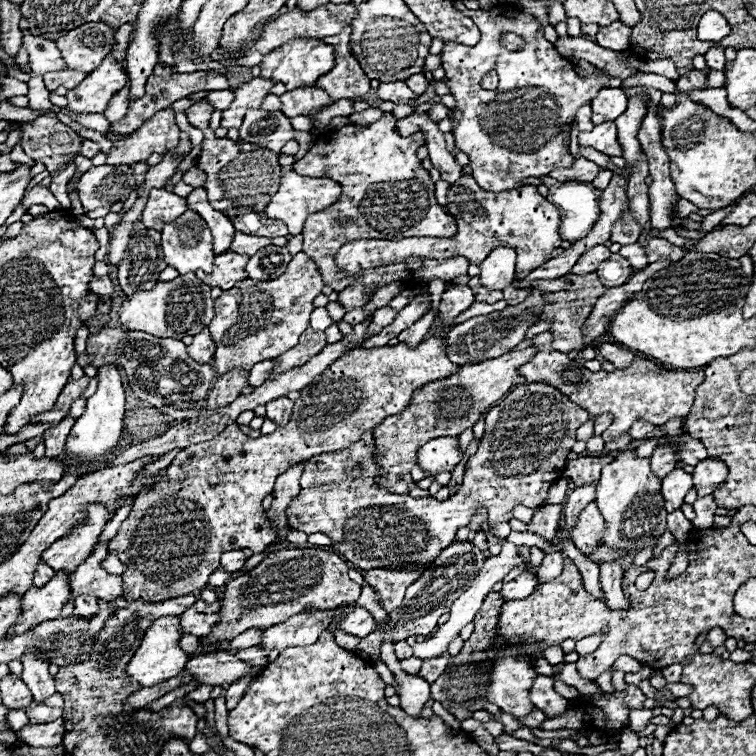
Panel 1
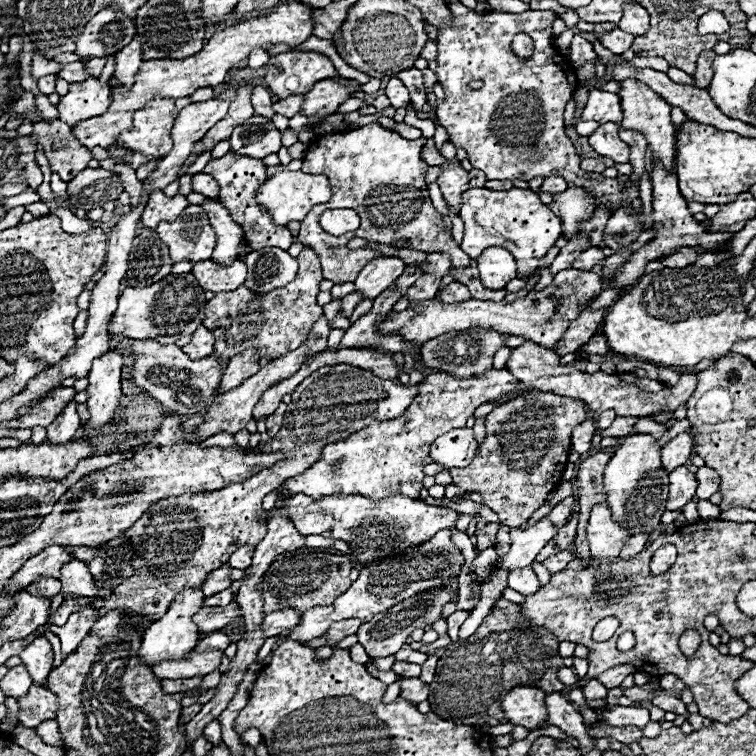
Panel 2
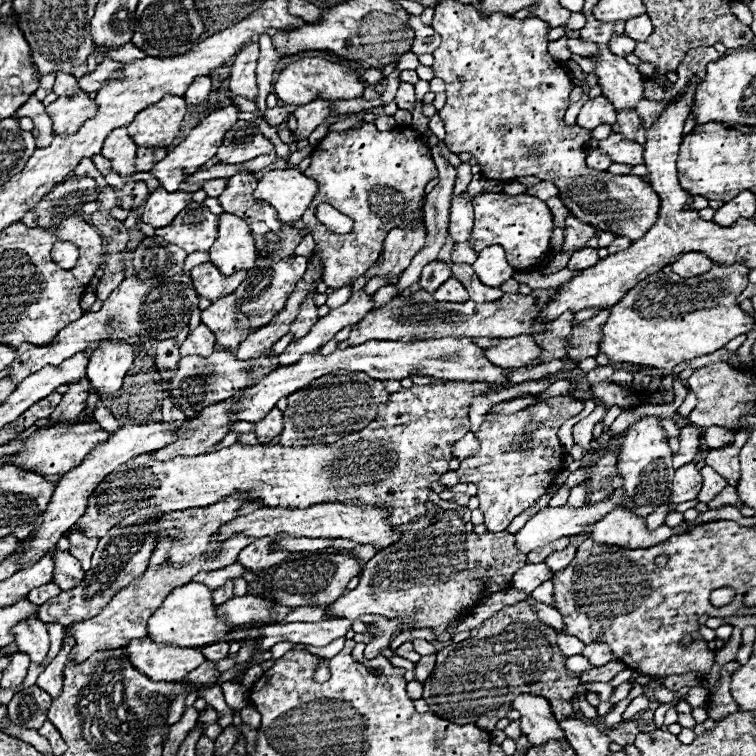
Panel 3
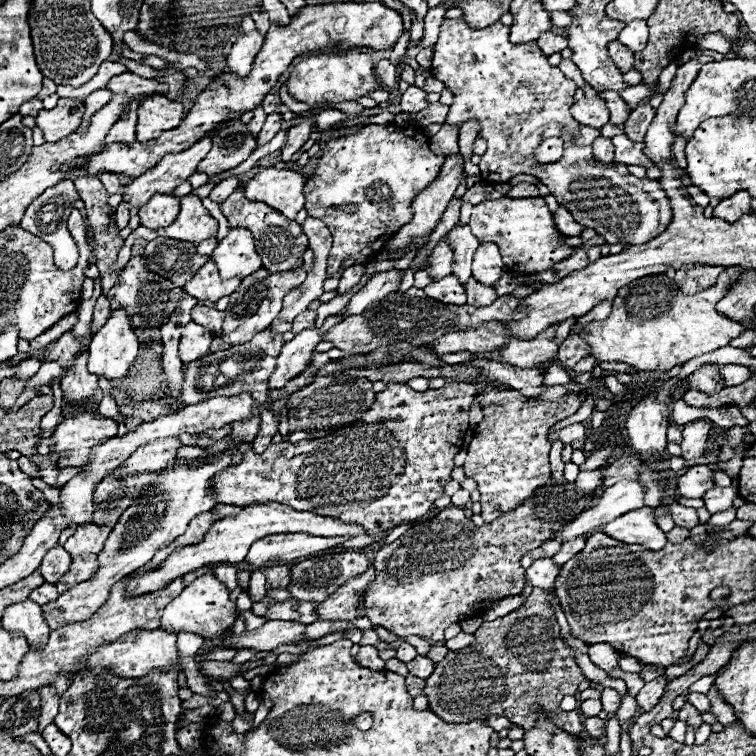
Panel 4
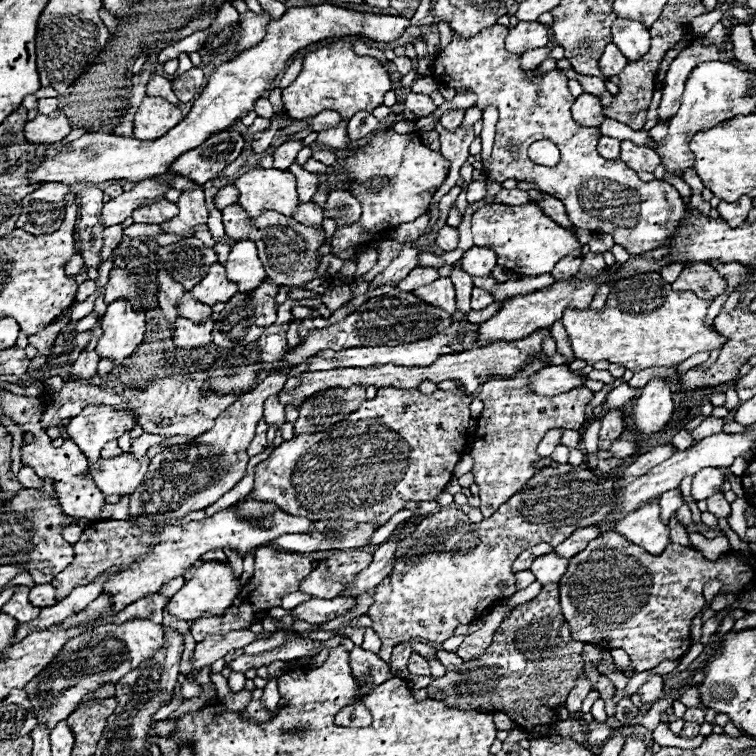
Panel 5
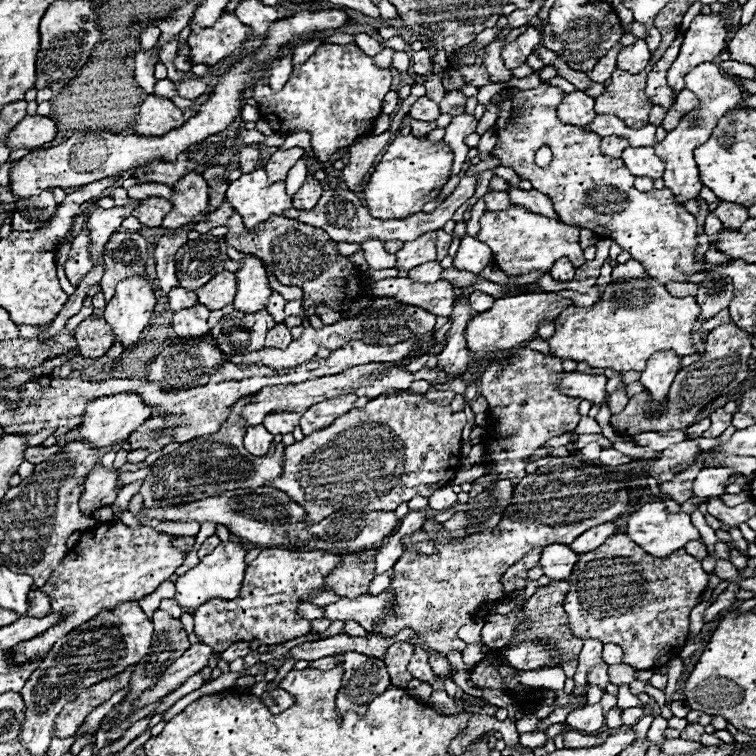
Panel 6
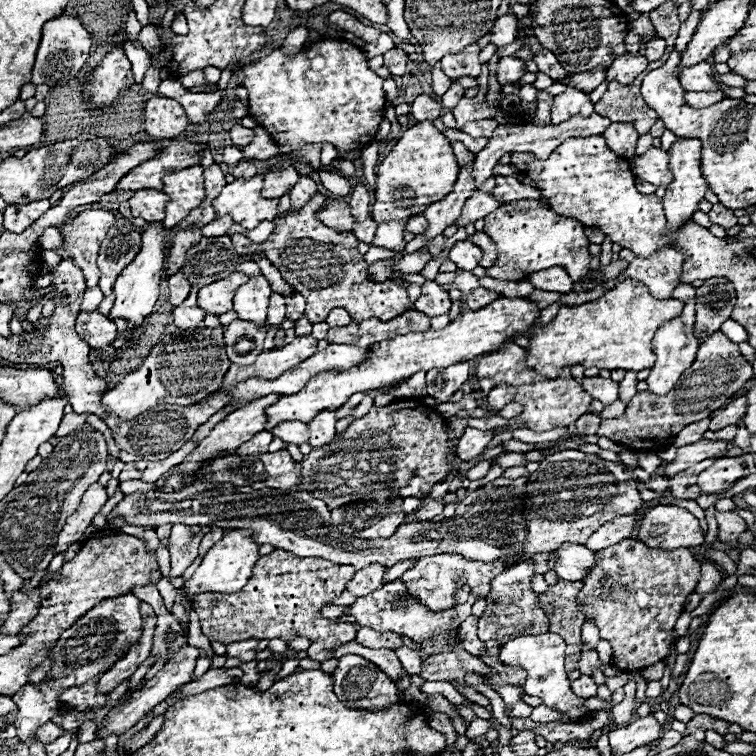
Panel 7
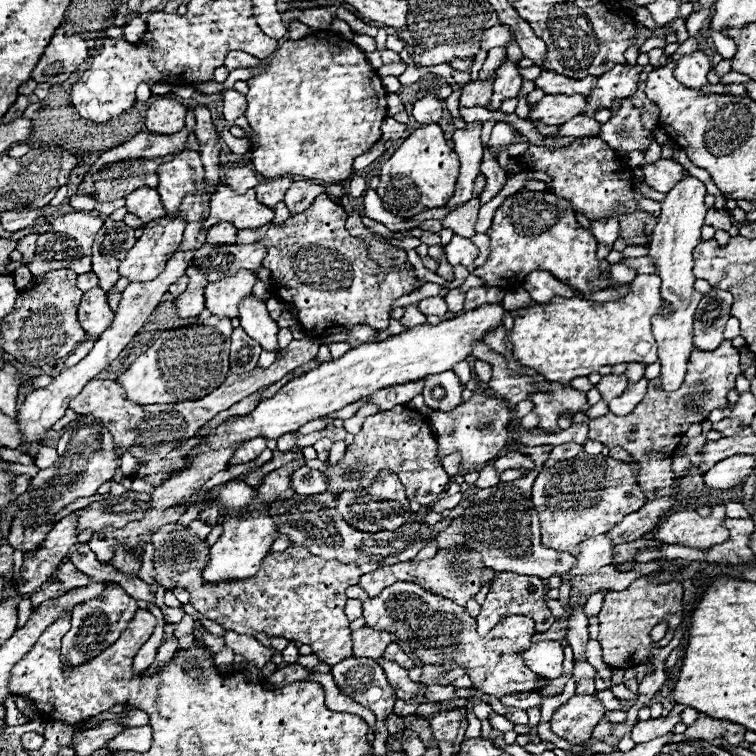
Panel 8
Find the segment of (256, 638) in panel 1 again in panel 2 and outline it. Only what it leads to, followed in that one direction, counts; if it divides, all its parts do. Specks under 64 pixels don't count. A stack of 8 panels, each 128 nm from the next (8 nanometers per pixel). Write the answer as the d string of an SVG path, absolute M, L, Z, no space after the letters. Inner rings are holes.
M282 608L278 612L266 614L262 630L266 636L284 636L286 632L290 632L290 628L298 626L298 620L302 620L302 612L294 608Z

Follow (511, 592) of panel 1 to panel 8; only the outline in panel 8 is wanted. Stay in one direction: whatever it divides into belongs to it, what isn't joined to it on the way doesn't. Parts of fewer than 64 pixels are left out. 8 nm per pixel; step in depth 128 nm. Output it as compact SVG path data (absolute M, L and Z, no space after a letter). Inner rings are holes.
M606 534L592 536L590 540L582 542L582 550L578 554L578 562L570 570L570 574L596 572L598 568L612 564L612 558L614 558L614 544L612 544L610 536L606 536Z

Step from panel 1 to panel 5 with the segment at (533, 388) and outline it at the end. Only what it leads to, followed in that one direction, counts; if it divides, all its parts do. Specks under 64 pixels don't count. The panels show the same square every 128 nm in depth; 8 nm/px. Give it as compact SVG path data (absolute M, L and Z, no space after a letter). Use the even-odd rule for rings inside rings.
M542 356L538 360L530 360L522 372L514 378L490 378L480 388L478 398L484 402L484 410L478 420L476 438L470 450L474 458L474 480L480 488L480 510L488 518L498 506L502 506L510 496L520 492L524 484L538 472L532 468L532 462L540 460L536 454L536 446L542 442L548 430L564 428L564 430L580 430L584 424L584 408L592 400L594 392L587 387L577 388L558 396L538 396L530 392L530 376L540 372L550 362ZM226 508L222 512L216 512L212 518L204 518L200 522L190 522L184 526L166 526L160 530L144 530L128 520L100 520L92 522L80 536L80 540L74 544L74 562L64 568L50 584L56 588L58 600L64 600L74 588L82 584L90 584L90 580L96 580L102 576L102 572L110 570L112 566L118 566L120 570L110 574L106 584L102 586L104 594L110 594L110 606L112 612L120 612L126 608L126 604L132 604L134 600L140 600L142 596L154 594L162 588L164 582L182 576L188 566L192 566L202 554L216 548L230 548L238 554L246 554L256 550L258 546L284 536L284 534L296 534L310 530L310 520L290 516L286 512L274 514L274 524L270 530L264 530L256 524L250 524L246 520L240 520L234 514L234 508Z

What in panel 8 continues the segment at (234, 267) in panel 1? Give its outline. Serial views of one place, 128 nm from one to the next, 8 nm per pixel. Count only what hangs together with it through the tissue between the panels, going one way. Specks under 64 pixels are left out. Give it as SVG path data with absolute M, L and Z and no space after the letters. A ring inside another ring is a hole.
M240 270L230 278L222 278L218 282L210 282L206 286L206 308L214 316L236 318L238 304L252 294L252 286L256 284L256 274L252 270Z

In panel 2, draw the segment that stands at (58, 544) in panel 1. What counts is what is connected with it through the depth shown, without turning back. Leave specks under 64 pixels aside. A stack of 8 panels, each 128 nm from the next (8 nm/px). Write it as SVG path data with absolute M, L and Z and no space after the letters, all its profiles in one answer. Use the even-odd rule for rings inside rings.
M48 546L44 552L30 558L14 574L14 580L10 580L10 584L6 586L6 592L10 592L10 594L22 592L34 580L38 580L38 576L54 576L54 578L58 578L62 564L66 564L66 560L70 560L70 558L72 556L64 550L64 546Z

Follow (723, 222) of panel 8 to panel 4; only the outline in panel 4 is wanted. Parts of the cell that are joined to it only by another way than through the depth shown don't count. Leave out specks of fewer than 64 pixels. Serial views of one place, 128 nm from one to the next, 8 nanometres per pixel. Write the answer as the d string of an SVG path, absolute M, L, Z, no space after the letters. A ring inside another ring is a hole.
M736 192L734 196L722 200L716 208L714 208L714 216L726 220L726 222L736 222L740 220L744 214L750 214L750 194L748 192Z

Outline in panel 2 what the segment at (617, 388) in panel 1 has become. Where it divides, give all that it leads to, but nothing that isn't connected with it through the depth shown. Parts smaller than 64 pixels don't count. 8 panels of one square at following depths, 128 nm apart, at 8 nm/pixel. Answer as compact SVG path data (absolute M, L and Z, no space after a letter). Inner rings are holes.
M524 340L518 348L512 348L512 354L506 362L506 368L526 386L536 388L542 392L554 392L566 398L582 400L588 404L588 408L594 414L602 414L604 410L616 410L618 416L636 416L636 418L648 418L654 414L664 412L670 408L674 412L680 404L688 402L694 394L694 388L698 384L696 374L684 374L676 386L668 386L664 382L656 382L650 378L638 378L636 374L604 374L604 372L578 372L574 366L562 366L558 360L558 354L550 348L542 348L540 344L534 344L530 340Z

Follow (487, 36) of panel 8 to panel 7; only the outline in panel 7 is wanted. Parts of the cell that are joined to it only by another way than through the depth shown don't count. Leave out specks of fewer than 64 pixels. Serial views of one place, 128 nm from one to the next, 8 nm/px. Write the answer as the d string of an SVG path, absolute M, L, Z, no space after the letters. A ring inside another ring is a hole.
M500 16L490 30L490 42L494 46L506 46L516 40L516 16Z

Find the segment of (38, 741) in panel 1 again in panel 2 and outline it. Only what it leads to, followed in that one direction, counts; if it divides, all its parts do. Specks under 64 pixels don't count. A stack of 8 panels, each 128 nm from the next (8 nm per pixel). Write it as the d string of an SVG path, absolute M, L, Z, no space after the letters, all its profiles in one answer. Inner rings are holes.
M46 720L44 724L38 724L36 732L38 732L38 736L40 736L46 744L50 744L50 746L58 746L58 748L64 746L62 734L60 734L60 730L58 730L58 722L56 722L56 720Z

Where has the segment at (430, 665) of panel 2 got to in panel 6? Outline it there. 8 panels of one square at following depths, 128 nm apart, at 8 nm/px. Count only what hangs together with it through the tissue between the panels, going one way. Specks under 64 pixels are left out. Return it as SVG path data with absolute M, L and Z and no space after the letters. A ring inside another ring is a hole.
M414 648L414 654L412 654L410 664L408 664L408 672L410 672L414 678L422 680L422 682L429 682L435 690L444 689L443 682L438 680L436 674L432 672L430 664L428 664L428 654L426 654L426 650L422 650L422 648Z

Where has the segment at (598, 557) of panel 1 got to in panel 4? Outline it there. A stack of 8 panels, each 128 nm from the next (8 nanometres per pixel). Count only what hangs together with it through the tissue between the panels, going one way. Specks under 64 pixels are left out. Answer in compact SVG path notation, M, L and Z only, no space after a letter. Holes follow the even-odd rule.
M676 502L668 506L668 514L676 522L676 526L682 526L682 528L688 528L688 530L692 530L694 526L700 524L697 511L694 508L688 508L688 506L676 504Z

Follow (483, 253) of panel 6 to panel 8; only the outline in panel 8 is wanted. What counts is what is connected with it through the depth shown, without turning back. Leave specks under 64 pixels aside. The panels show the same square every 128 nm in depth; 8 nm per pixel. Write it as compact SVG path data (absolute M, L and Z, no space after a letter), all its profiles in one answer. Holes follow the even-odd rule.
M454 236L446 244L444 250L446 250L446 258L448 258L448 262L452 266L456 266L456 264L470 266L478 256L478 248L468 238L462 238L462 236Z

